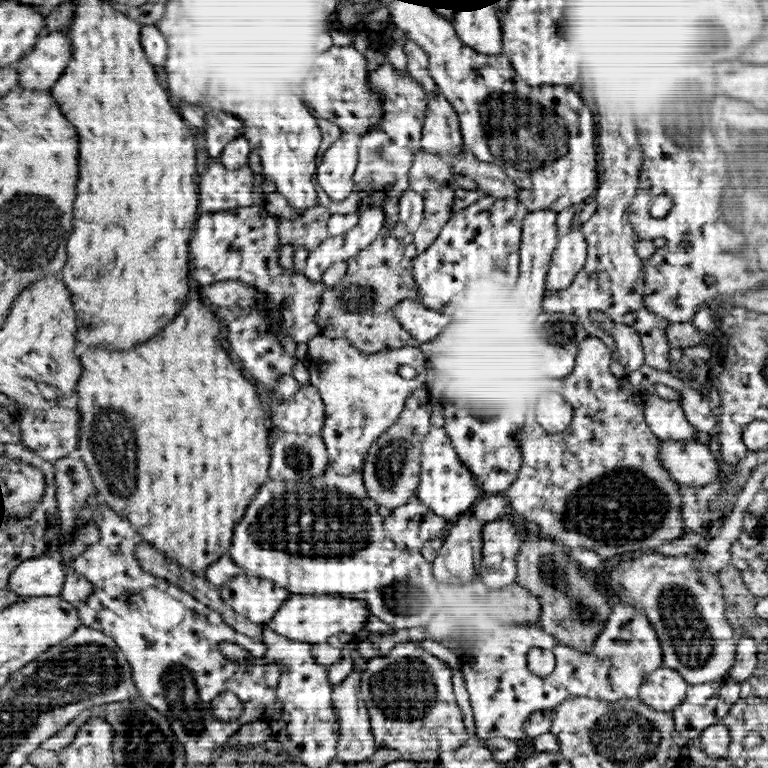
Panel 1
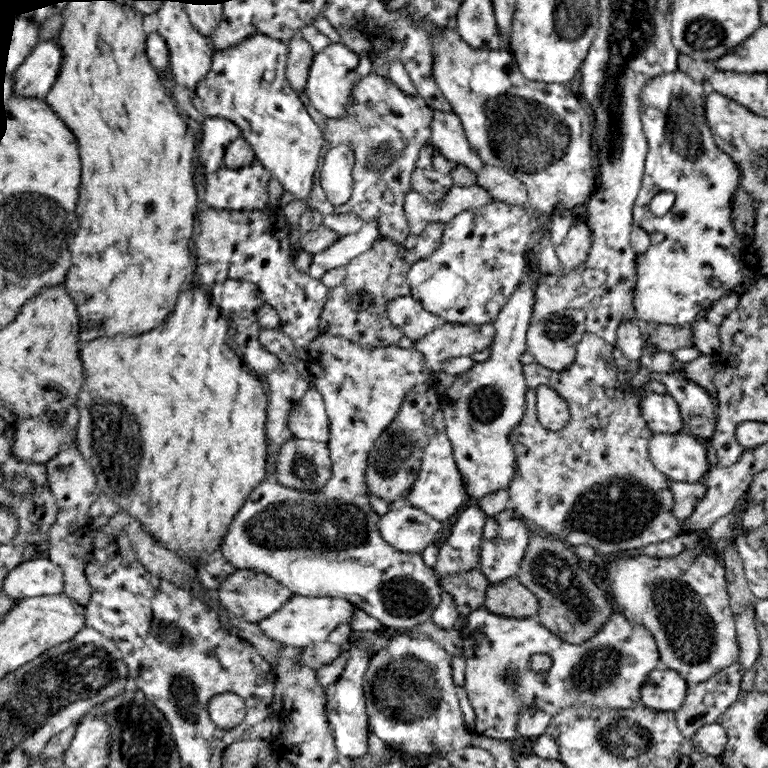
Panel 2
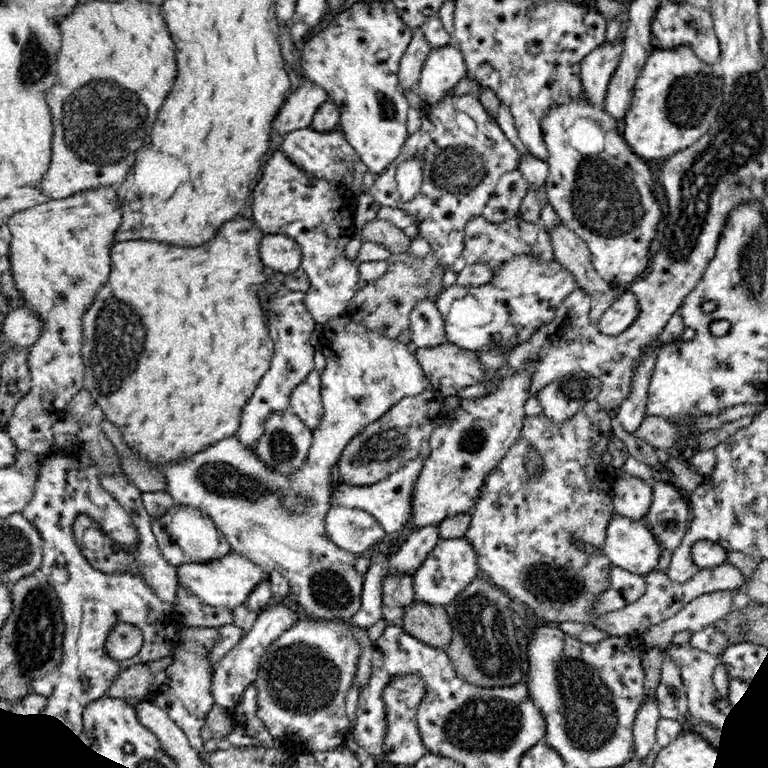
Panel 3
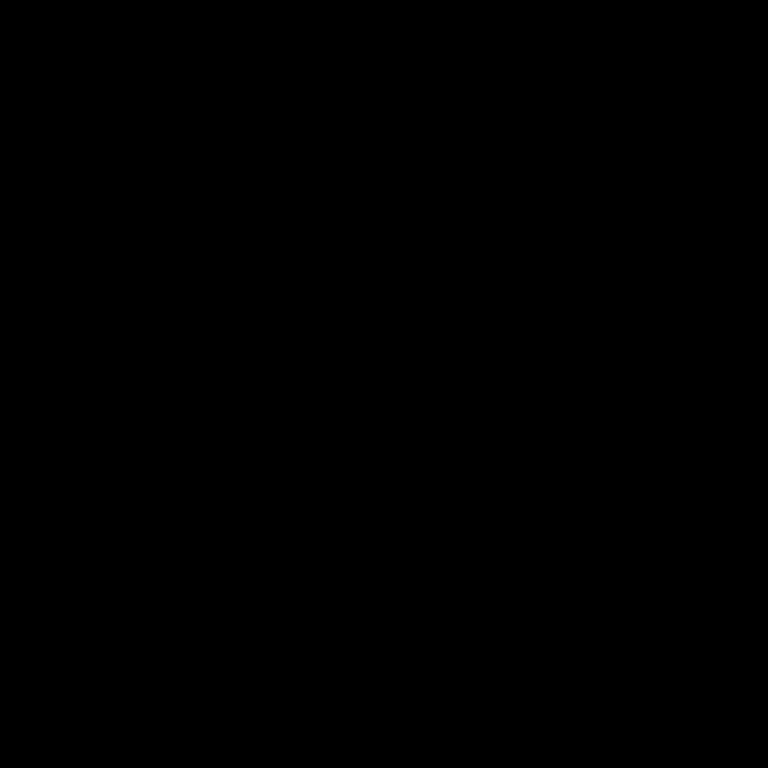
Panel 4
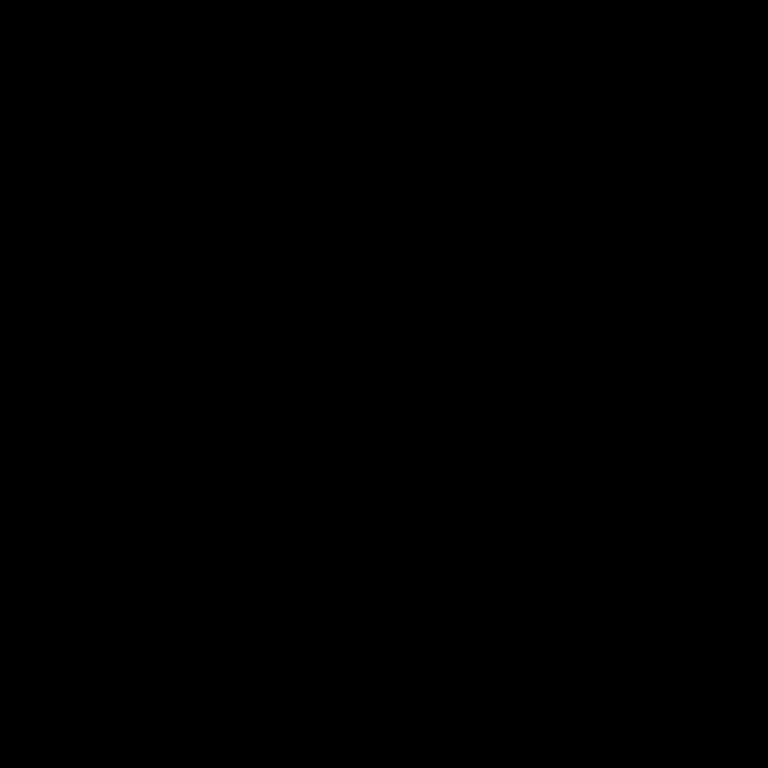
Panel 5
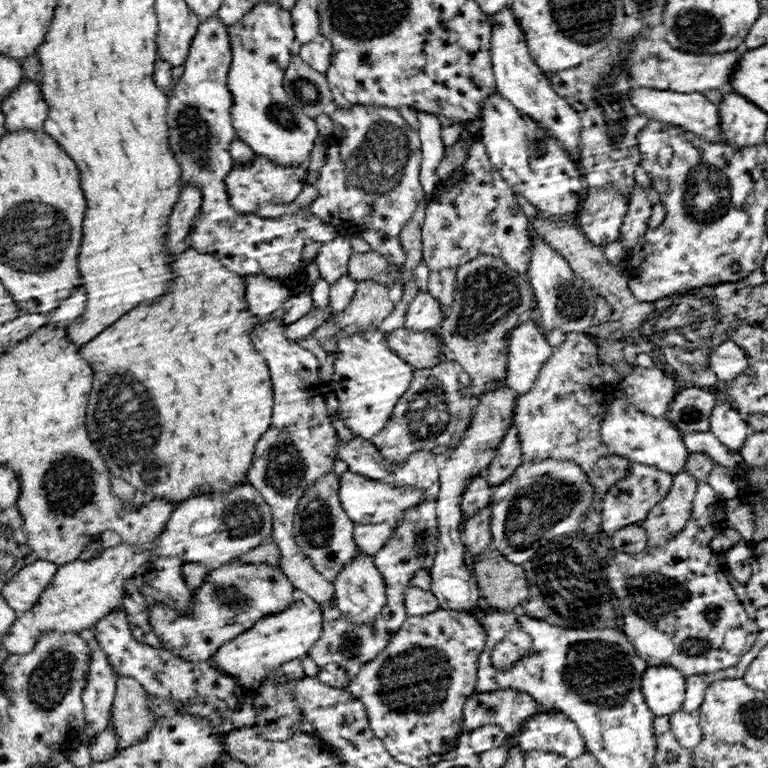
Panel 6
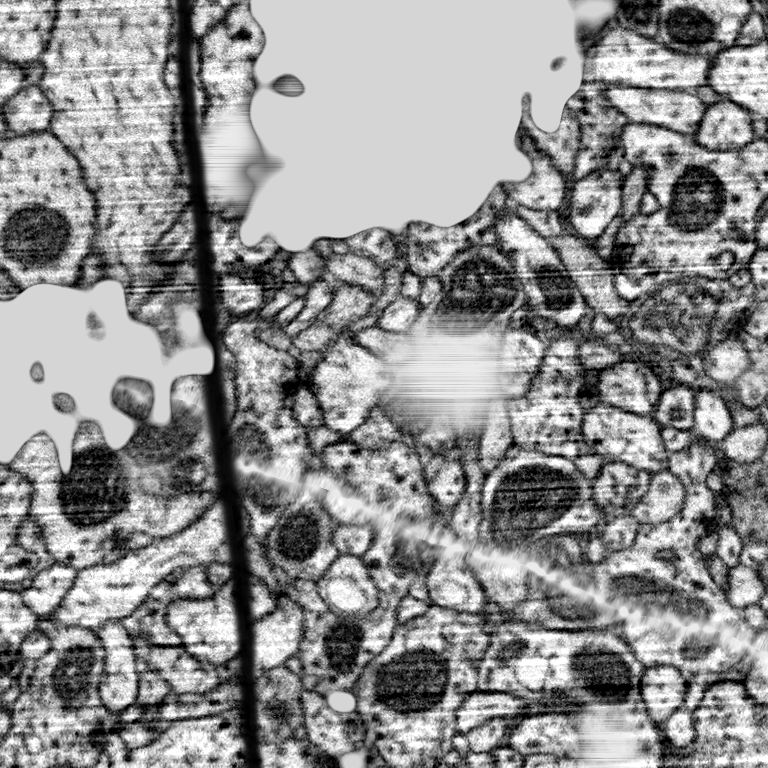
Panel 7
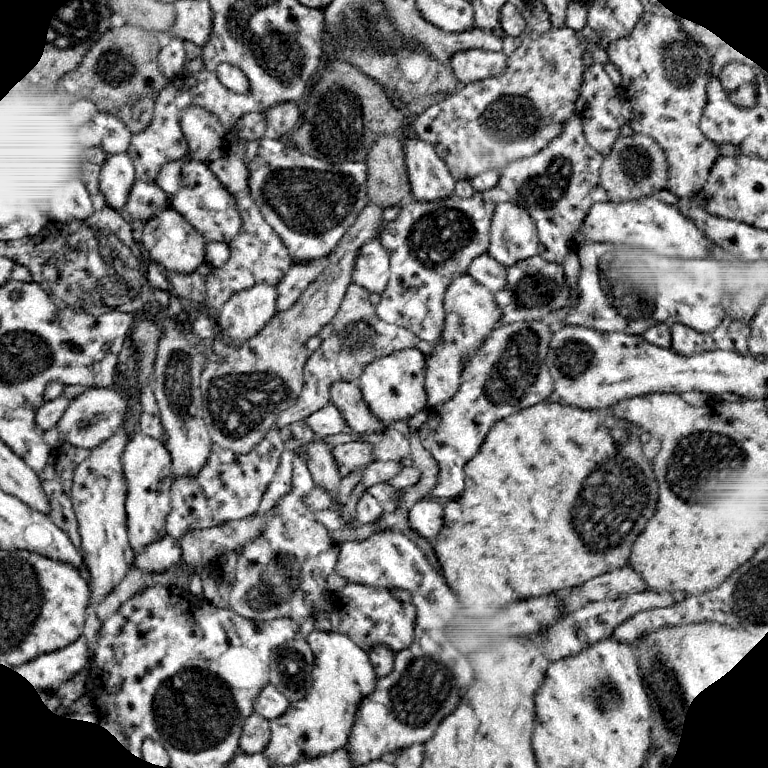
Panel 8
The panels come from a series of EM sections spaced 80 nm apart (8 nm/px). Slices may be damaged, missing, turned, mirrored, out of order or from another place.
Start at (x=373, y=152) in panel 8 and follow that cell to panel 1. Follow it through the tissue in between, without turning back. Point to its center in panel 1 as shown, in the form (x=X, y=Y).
(x=514, y=605)

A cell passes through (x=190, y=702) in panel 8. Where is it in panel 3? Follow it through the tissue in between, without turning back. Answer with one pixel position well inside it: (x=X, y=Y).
(x=528, y=49)

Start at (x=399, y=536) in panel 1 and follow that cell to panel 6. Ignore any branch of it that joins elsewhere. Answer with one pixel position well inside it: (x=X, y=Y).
(x=370, y=538)

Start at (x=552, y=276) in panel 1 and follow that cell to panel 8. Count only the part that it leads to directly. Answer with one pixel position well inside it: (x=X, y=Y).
(x=95, y=416)

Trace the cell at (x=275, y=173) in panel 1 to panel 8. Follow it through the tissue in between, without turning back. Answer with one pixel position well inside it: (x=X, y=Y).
(x=319, y=723)

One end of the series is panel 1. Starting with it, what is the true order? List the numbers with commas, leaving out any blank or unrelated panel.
1, 2, 3, 6, 7, 8

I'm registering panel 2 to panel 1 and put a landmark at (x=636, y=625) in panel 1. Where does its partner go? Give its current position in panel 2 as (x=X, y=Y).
(x=636, y=625)

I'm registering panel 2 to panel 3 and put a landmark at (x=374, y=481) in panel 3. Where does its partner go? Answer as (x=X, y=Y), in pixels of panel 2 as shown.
(x=408, y=478)

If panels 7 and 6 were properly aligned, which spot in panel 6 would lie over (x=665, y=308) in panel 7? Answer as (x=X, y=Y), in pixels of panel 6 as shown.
(x=678, y=310)

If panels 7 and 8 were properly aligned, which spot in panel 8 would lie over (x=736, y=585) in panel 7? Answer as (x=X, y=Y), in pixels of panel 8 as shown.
(x=189, y=17)

